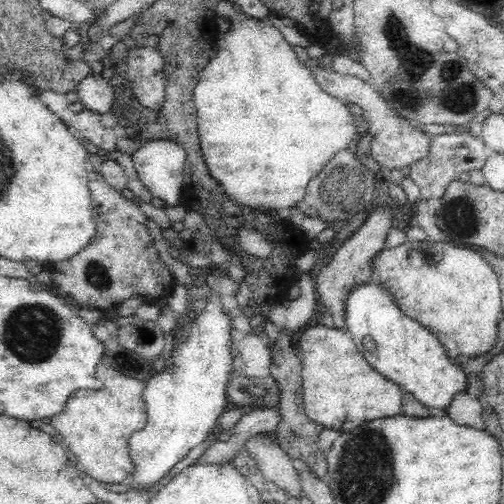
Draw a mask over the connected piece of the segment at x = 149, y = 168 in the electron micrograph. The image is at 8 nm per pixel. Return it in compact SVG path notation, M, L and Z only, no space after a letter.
M154 140L140 147L134 154L131 154L131 157L142 184L154 197L164 200L166 203L164 209L177 206L185 192L182 170L188 165L188 154L170 140Z

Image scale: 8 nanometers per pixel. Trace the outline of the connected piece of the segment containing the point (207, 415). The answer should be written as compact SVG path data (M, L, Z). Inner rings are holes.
M218 293L200 294L204 301L204 308L188 315L191 326L188 330L175 331L172 346L172 364L156 372L145 383L143 400L147 411L147 421L142 430L133 432L128 441L128 450L133 462L133 471L126 478L128 486L138 492L148 492L156 482L160 482L171 468L174 468L194 446L198 446L211 434L218 424L221 414L227 410L229 400L226 396L228 374L232 370L232 350L230 320L232 315L227 312Z

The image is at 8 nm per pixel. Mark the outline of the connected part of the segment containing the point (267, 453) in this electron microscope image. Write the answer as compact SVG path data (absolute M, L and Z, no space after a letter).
M267 434L253 436L243 446L263 476L284 490L290 502L296 502L296 498L303 494L296 469L297 462L290 458Z

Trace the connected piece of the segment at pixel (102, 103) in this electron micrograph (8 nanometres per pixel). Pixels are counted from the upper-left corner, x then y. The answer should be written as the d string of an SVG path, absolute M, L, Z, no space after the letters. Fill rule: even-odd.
M90 74L77 87L79 101L98 115L108 114L112 109L112 88L100 76Z

